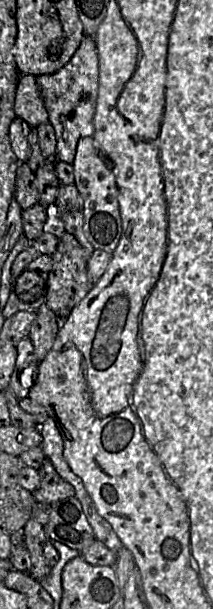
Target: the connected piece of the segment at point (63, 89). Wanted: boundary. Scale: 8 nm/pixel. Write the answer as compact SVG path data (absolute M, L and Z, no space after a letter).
M84 35L71 60L53 74L36 76L37 85L56 134L56 160L73 164L81 138L93 136L99 85L99 59L94 36Z

